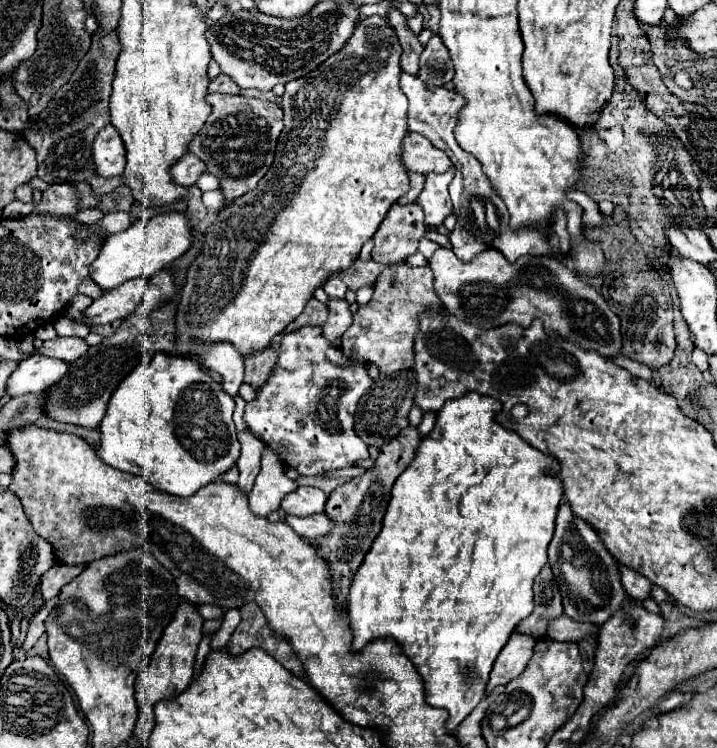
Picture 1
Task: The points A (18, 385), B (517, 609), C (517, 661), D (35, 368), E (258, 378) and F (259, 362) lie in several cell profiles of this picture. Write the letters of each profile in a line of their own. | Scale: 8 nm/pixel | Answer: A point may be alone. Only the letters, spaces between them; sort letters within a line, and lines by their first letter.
A D
B
C
E F

